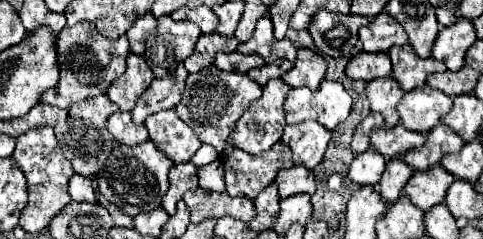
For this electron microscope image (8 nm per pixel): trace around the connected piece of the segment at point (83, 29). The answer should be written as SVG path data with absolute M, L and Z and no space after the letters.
M77 22L75 26L65 26L61 34L57 34L57 64L59 64L59 84L51 90L45 90L41 94L41 102L57 106L57 108L69 108L71 104L105 94L113 80L117 80L125 72L125 58L129 54L129 42L127 36L119 38L107 38L103 36L93 22Z

